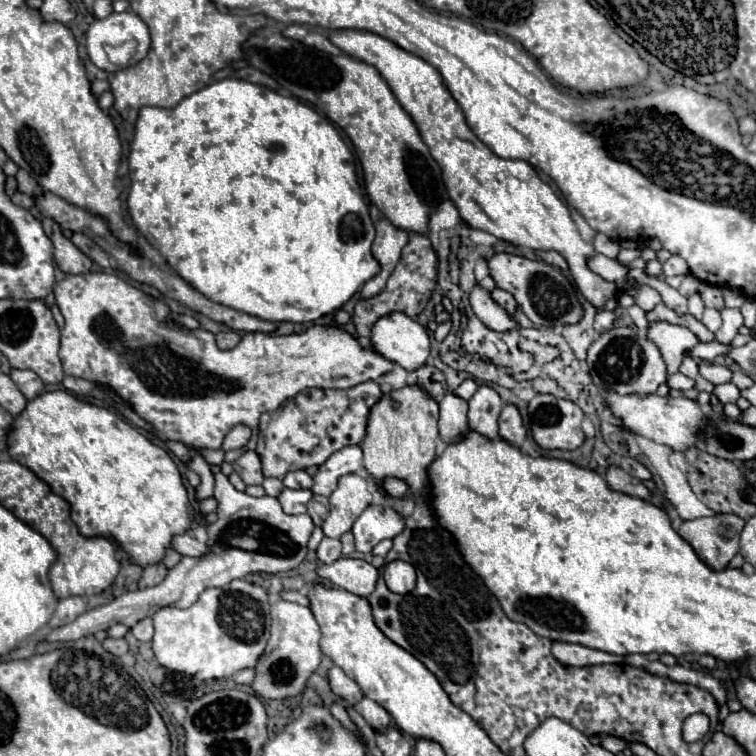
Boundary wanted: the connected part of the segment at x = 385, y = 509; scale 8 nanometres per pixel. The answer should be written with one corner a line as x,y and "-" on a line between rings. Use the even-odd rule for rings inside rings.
368,505
352,525
356,551
370,553
384,539
394,539
404,529
404,519
388,505

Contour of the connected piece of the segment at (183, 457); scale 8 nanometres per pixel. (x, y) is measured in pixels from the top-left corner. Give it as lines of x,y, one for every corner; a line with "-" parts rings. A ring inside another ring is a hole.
165,441
165,444
168,449
184,463
188,463
191,460
192,454
184,444
175,441

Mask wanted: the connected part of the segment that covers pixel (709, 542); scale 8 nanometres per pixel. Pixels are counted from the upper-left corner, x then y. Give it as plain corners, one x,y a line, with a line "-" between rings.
712,515
682,521
678,533
694,547
694,551
698,551
698,557
706,565
720,571
738,553
744,523
746,521
738,515

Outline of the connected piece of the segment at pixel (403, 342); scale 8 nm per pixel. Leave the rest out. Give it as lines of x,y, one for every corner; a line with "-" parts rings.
390,313
376,321
370,337
374,349
388,361
416,371
430,357
430,339
426,329
402,313

